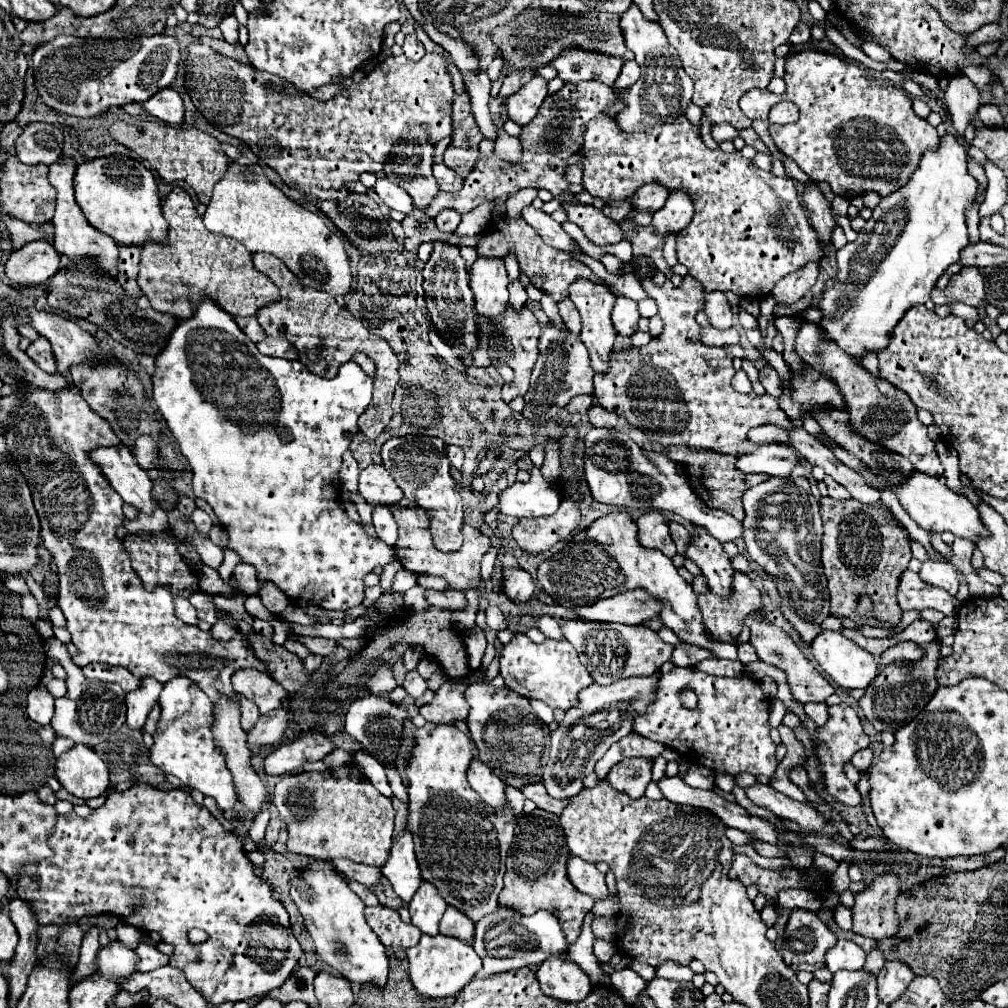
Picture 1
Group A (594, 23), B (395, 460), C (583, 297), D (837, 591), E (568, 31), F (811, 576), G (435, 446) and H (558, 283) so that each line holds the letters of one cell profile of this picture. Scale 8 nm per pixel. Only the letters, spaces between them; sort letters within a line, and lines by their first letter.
A E
B G
C
D
F
H

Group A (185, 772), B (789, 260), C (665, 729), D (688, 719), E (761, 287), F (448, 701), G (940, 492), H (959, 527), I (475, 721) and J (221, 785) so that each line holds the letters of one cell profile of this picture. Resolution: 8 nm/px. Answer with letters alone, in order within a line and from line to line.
A J
B E
C D
F
G H
I

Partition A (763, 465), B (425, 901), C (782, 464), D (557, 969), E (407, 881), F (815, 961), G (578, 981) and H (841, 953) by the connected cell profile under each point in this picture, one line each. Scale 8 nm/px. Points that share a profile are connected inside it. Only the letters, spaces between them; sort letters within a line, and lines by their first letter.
A C
B
D G
E
F
H

